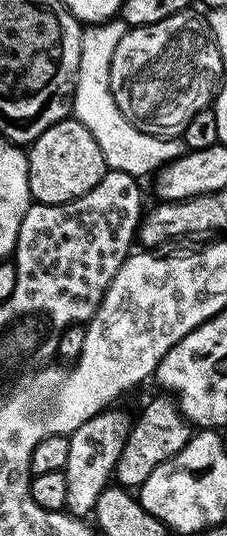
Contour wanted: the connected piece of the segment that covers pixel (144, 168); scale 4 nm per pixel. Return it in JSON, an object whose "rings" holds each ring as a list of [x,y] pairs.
{"rings":[[[121,17],[108,19],[102,25],[87,25],[83,27],[81,37],[81,61],[75,74],[75,93],[71,96],[71,111],[73,118],[81,121],[89,133],[93,133],[93,141],[101,149],[101,157],[105,157],[108,168],[121,173],[129,173],[136,177],[154,176],[156,172],[180,159],[185,154],[182,138],[167,138],[158,135],[147,135],[137,129],[117,109],[113,101],[113,93],[109,85],[109,69],[113,65],[113,53],[125,37],[128,30],[127,22]]]}

